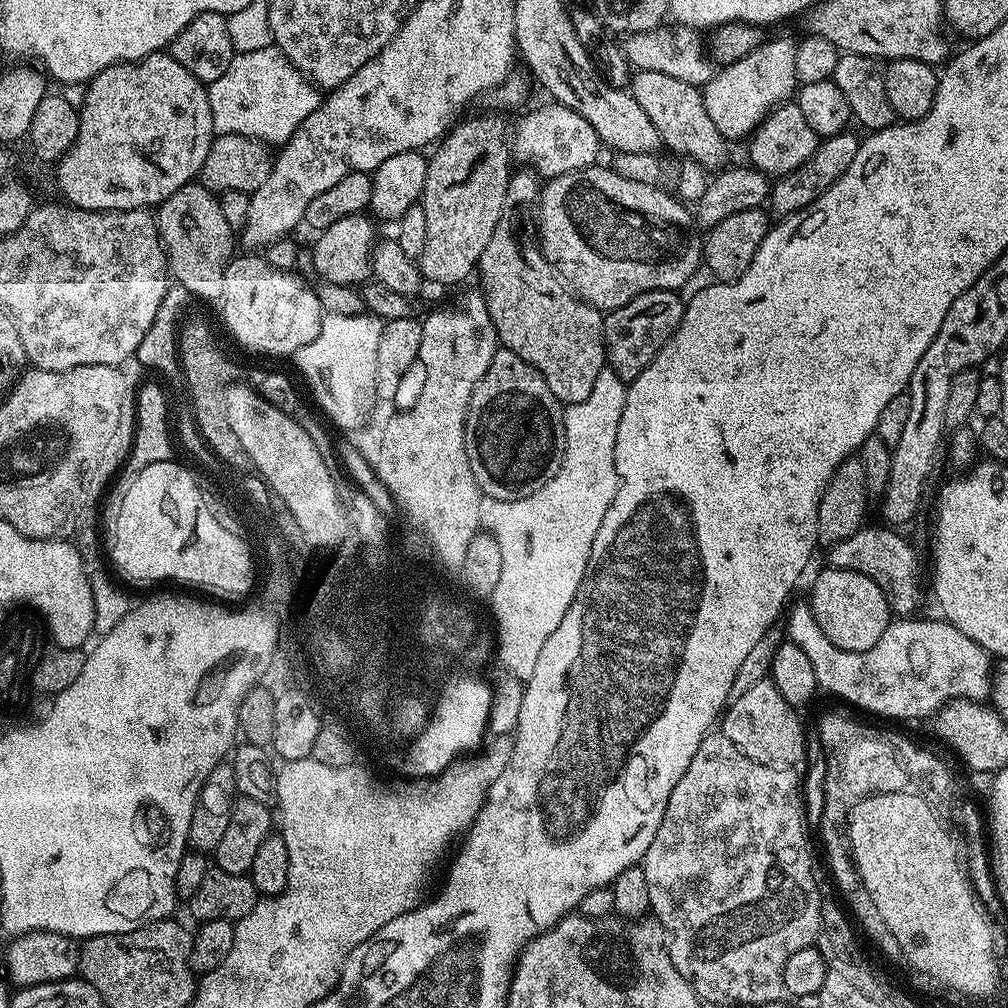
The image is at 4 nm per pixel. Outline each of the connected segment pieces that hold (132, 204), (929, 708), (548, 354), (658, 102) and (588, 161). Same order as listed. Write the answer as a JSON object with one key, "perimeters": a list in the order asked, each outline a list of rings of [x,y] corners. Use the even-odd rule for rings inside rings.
{"perimeters":[[[[167,51],[156,52],[135,64],[110,66],[99,72],[93,80],[88,81],[86,87],[88,90],[86,102],[78,110],[80,113],[78,138],[72,149],[58,161],[54,168],[56,184],[60,187],[61,194],[65,196],[63,199],[71,207],[81,208],[87,212],[125,212],[139,208],[148,210],[153,206],[163,204],[166,198],[170,198],[170,194],[174,194],[182,186],[193,183],[194,178],[199,177],[202,166],[206,162],[206,154],[210,154],[210,146],[214,139],[212,115],[210,114],[210,98],[207,87],[201,84],[198,78],[194,78],[194,74],[190,74],[190,70],[186,70],[186,66],[182,66]]],[[[807,603],[794,604],[786,612],[786,636],[794,646],[798,646],[798,650],[806,653],[821,693],[829,692],[864,712],[889,716],[892,720],[935,717],[951,700],[984,702],[989,699],[993,657],[985,648],[978,646],[974,638],[966,638],[962,630],[943,618],[893,618],[882,638],[878,638],[870,650],[847,652],[834,646],[834,642],[822,634],[822,626],[818,626]]],[[[516,170],[508,181],[506,202],[502,206],[502,218],[498,218],[498,226],[494,226],[494,235],[486,250],[482,250],[482,258],[478,265],[478,276],[484,279],[482,291],[488,303],[488,313],[496,328],[496,339],[503,347],[510,349],[518,358],[522,358],[542,378],[546,378],[546,386],[550,386],[550,394],[558,398],[561,405],[577,404],[588,397],[594,390],[594,382],[598,382],[598,374],[606,367],[604,355],[604,316],[599,308],[591,308],[579,296],[573,294],[568,285],[560,279],[555,267],[540,251],[537,237],[534,235],[534,224],[528,221],[528,208],[537,203],[542,191],[541,181],[536,181],[537,173],[532,170]]],[[[655,70],[633,71],[630,76],[630,93],[654,124],[664,148],[677,152],[680,158],[691,158],[708,170],[719,169],[724,164],[724,155],[730,148],[729,141],[724,139],[718,126],[714,126],[710,114],[706,114],[704,93],[697,85],[658,74]]],[[[555,102],[547,103],[526,113],[514,124],[514,135],[510,140],[513,157],[524,163],[521,165],[535,166],[541,173],[544,171],[548,178],[593,167],[602,151],[602,143],[594,127],[574,110]]]]}

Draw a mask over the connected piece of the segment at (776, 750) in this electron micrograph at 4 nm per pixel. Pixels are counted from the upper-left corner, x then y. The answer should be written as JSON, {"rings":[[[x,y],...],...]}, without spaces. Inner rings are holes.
{"rings":[[[768,678],[754,686],[744,688],[741,693],[740,697],[737,695],[727,705],[726,711],[723,713],[724,736],[730,738],[730,742],[734,742],[734,746],[738,746],[738,750],[742,750],[742,754],[746,754],[746,758],[750,758],[754,762],[773,766],[795,765],[795,760],[800,760],[804,756],[804,728],[800,725],[799,718],[796,717],[799,716],[797,709],[792,708],[790,702],[786,702],[786,698],[782,698],[782,694],[778,694],[778,690]]]}

